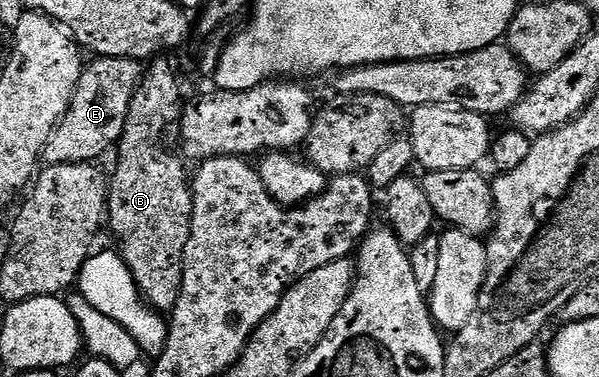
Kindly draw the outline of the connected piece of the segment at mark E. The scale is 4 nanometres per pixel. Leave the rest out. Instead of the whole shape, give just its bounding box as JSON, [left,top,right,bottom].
[42,56,142,165]

